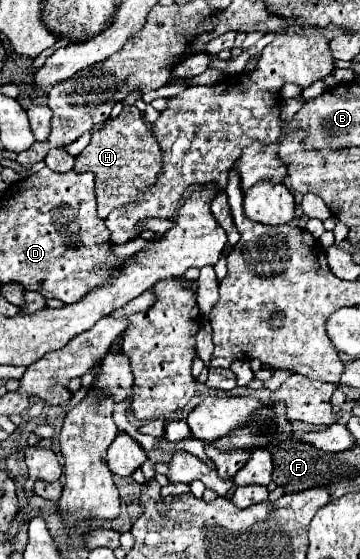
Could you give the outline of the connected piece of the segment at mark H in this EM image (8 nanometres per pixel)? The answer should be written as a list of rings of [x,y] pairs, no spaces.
[[[124,106],[118,118],[106,122],[100,130],[94,130],[90,144],[80,156],[76,156],[74,166],[74,170],[78,172],[92,172],[96,176],[96,198],[100,218],[106,218],[118,206],[140,200],[148,184],[154,184],[160,168],[160,146],[136,106]]]

